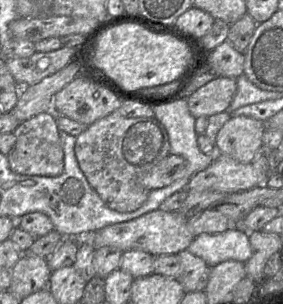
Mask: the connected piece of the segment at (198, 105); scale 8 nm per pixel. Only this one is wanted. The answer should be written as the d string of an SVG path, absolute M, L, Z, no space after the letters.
M216 77L187 98L188 109L195 118L228 111L236 89L236 79Z

